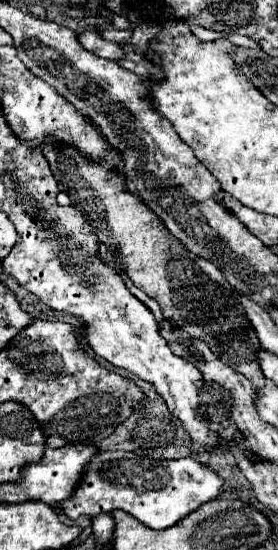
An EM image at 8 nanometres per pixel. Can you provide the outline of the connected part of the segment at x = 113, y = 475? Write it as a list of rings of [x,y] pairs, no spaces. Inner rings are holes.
[[[100,451],[100,455],[88,463],[88,475],[84,475],[80,491],[76,491],[68,503],[60,503],[58,509],[70,519],[122,509],[150,529],[166,529],[200,505],[216,499],[222,491],[222,483],[224,481],[210,467],[200,465],[190,457],[156,461],[150,457],[136,457],[128,451]]]

